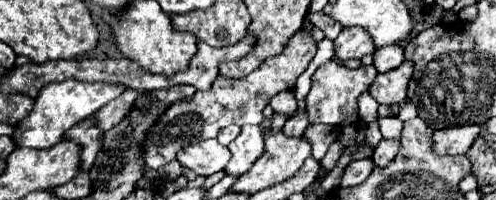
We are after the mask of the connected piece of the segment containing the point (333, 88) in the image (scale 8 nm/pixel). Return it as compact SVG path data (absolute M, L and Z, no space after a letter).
M328 61L316 69L312 75L312 89L306 95L306 113L310 123L324 123L334 127L346 127L352 125L358 117L358 97L368 91L378 71L374 71L374 65L348 69L336 61Z

